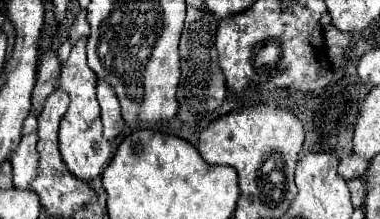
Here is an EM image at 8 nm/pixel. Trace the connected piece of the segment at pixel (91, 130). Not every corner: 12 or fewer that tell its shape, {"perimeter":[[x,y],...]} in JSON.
{"perimeter":[[85,43],[73,45],[59,89],[71,103],[59,127],[59,151],[83,181],[113,157],[103,137],[97,75]]}

